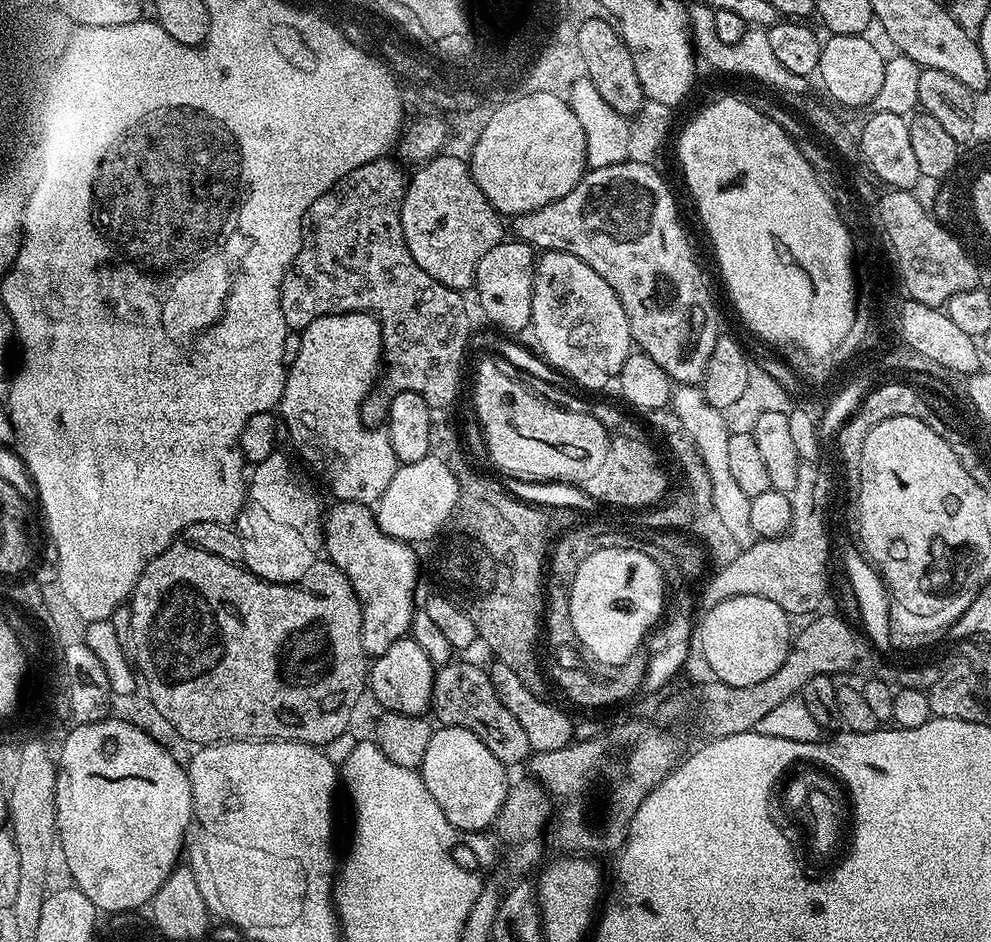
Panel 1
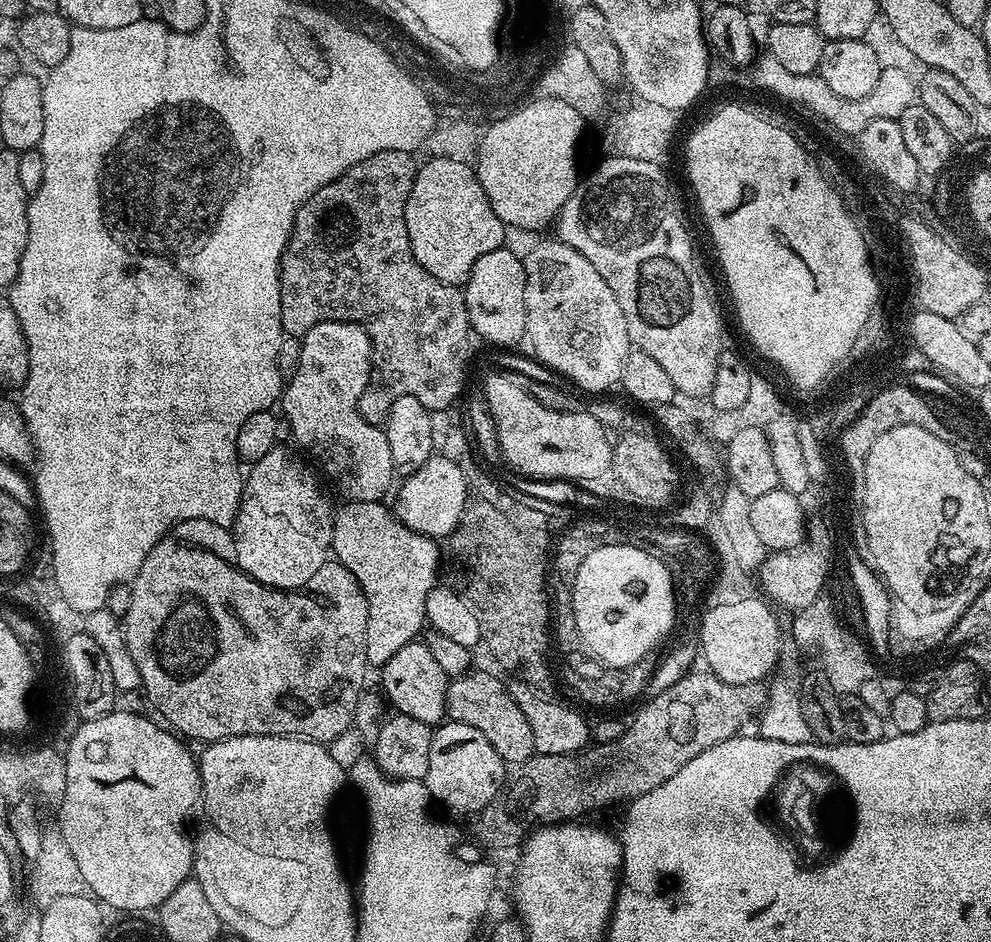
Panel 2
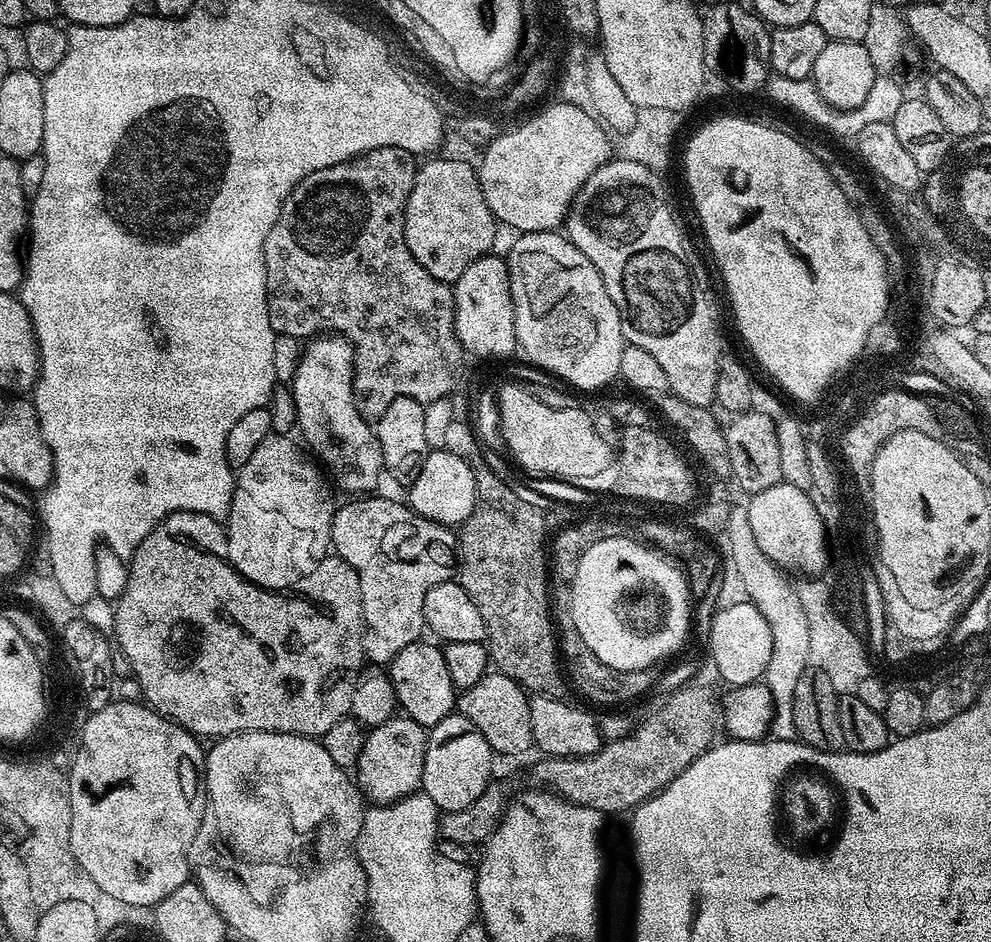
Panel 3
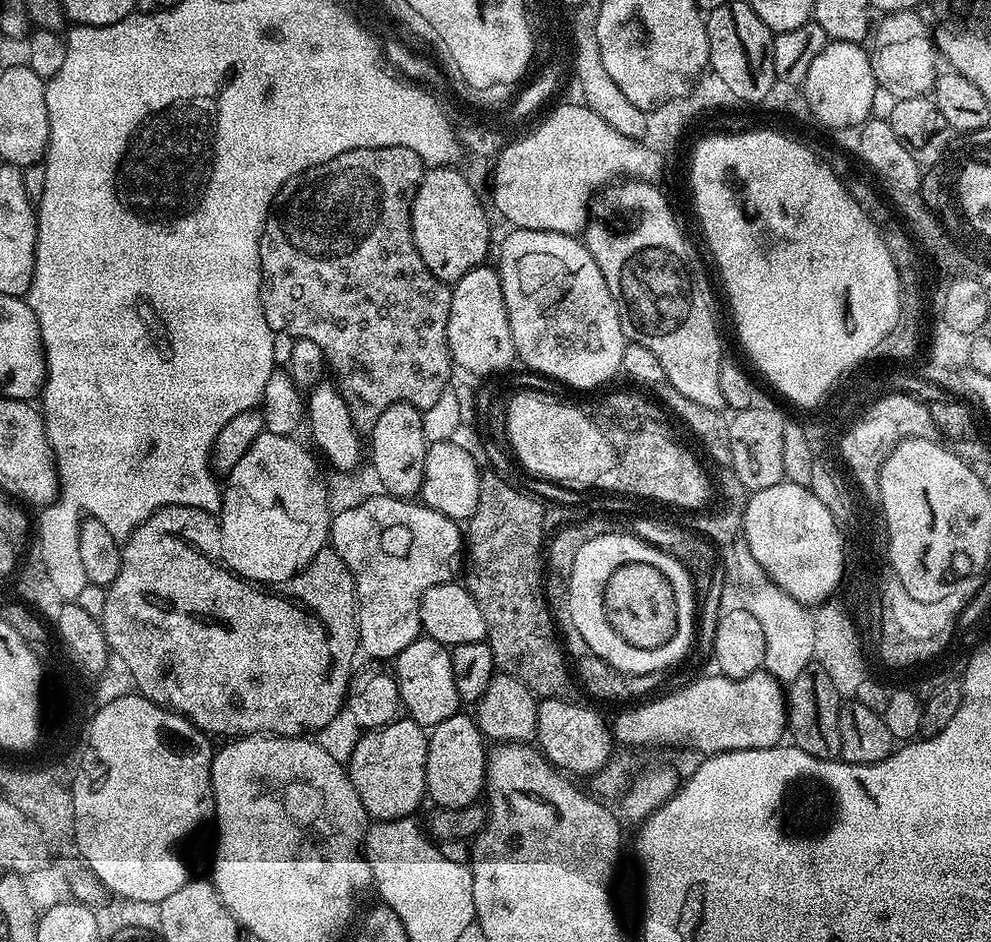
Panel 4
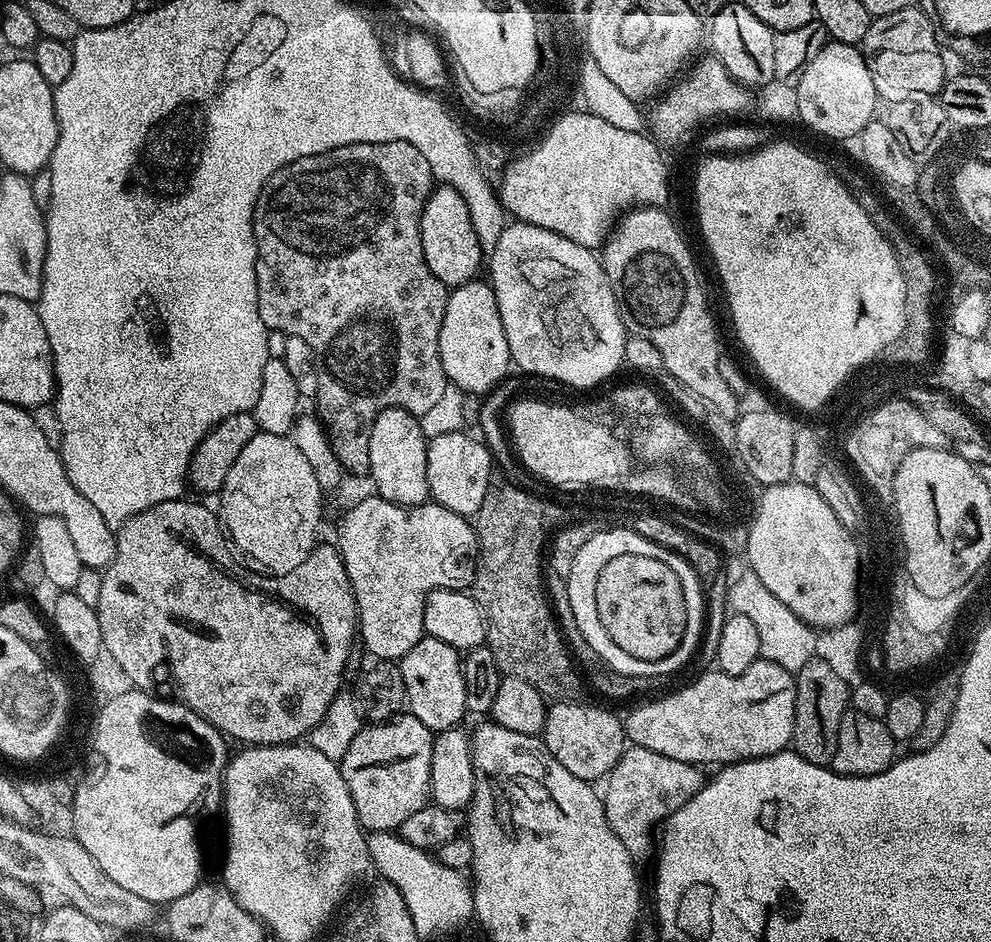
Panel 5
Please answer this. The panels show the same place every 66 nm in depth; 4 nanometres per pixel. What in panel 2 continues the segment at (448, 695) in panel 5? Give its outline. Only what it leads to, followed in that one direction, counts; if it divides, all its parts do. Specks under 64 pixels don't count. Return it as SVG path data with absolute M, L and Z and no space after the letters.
M413 642L402 646L402 650L398 650L398 654L390 658L390 662L383 664L381 672L384 672L380 676L381 682L384 683L383 695L391 707L392 704L396 707L395 711L399 715L418 718L418 722L433 726L439 725L445 719L444 707L450 677L439 668L438 662L430 655L427 643Z

